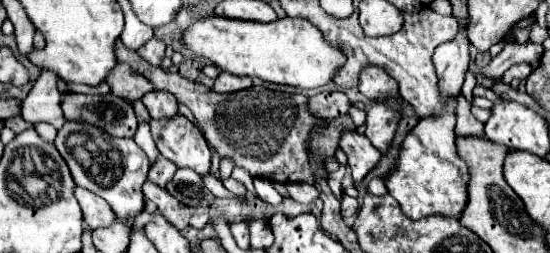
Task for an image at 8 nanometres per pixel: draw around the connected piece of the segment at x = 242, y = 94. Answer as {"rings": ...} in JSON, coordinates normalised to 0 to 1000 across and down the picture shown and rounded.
{"rings":[[[213,162],[213,186],[209,186],[209,217],[220,249],[231,249],[238,257],[242,281],[264,296],[285,352],[300,352],[307,368],[315,368],[322,383],[325,407],[340,415],[355,470],[362,478],[365,510],[369,510],[369,534],[376,549],[380,573],[391,581],[391,597],[402,613],[402,621],[424,621],[427,652],[449,668],[460,700],[478,700],[478,708],[489,708],[489,715],[507,715],[507,723],[562,723],[562,731],[573,731],[576,700],[565,668],[565,605],[562,605],[562,542],[569,526],[569,510],[580,510],[584,494],[584,470],[569,462],[562,447],[562,383],[551,375],[551,368],[511,368],[511,360],[493,360],[478,336],[460,336],[445,360],[431,360],[431,368],[391,368],[384,352],[376,352],[373,336],[365,328],[355,328],[355,320],[344,320],[322,289],[307,289],[307,281],[296,281],[293,265],[278,265],[271,249],[264,249],[264,233],[256,233],[249,217],[249,202],[238,202],[231,194],[220,162]]]}

